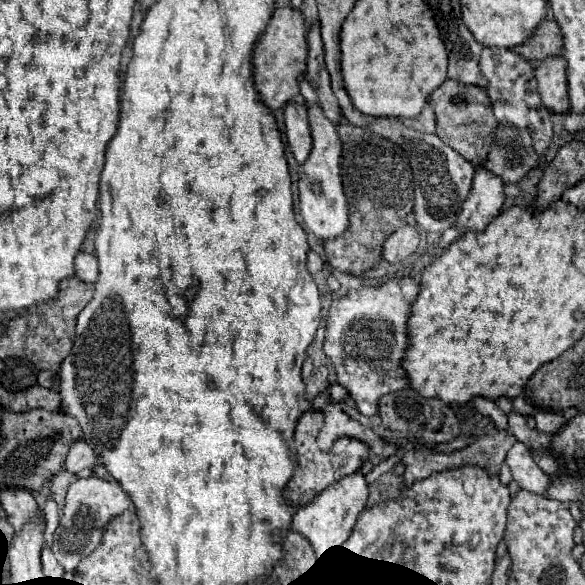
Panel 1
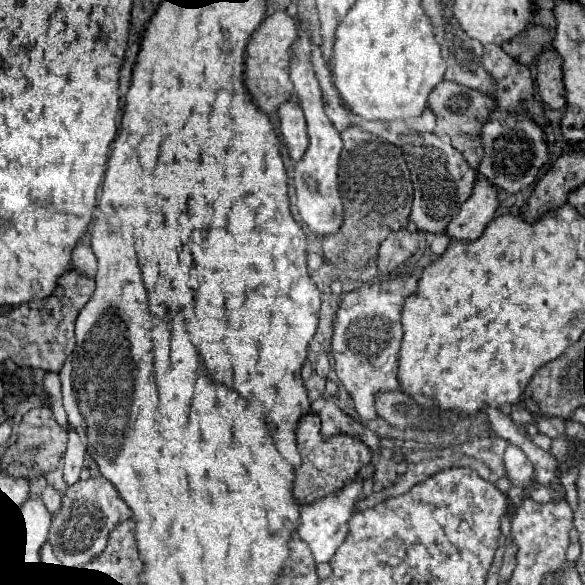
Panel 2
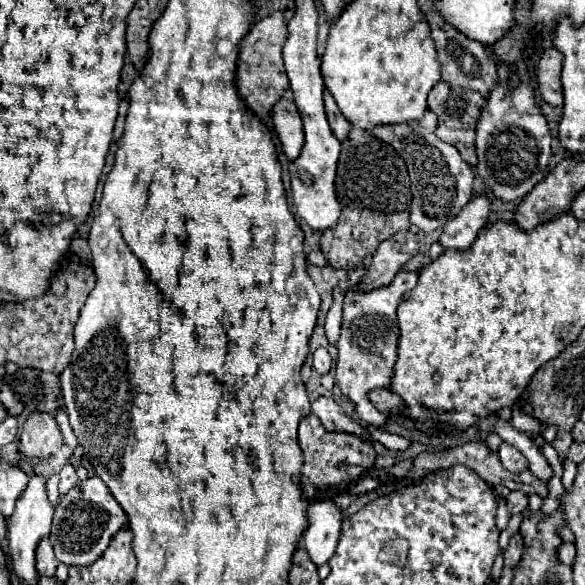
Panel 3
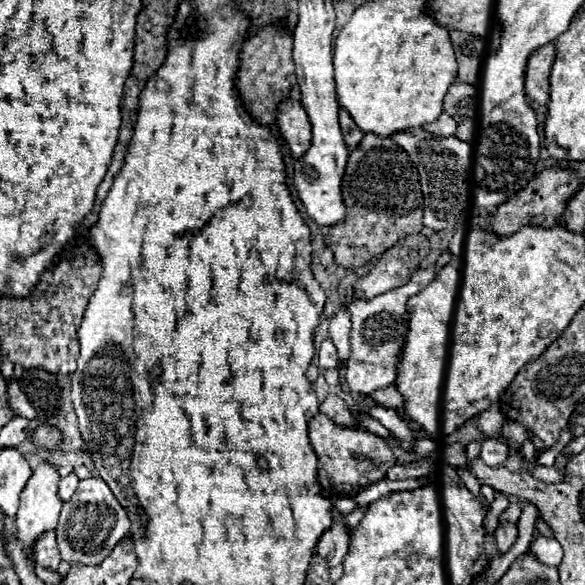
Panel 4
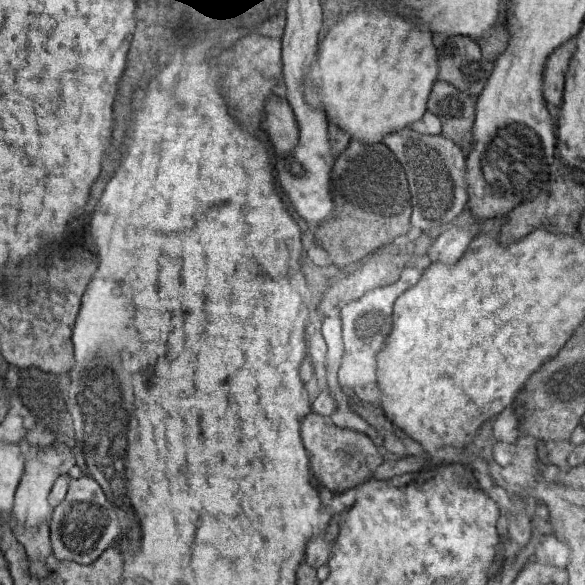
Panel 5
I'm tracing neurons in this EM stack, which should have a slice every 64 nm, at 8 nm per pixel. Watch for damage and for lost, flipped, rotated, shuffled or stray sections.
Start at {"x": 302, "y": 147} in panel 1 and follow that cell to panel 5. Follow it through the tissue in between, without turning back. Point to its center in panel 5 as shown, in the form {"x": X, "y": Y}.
{"x": 278, "y": 118}

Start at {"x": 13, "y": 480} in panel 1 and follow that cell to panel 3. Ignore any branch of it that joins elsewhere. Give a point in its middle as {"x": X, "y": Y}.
{"x": 41, "y": 437}

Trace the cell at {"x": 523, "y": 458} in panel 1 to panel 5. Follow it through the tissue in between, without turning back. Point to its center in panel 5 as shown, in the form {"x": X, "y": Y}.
{"x": 503, "y": 453}

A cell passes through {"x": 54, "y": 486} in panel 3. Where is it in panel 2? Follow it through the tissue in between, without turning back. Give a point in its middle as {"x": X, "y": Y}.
{"x": 51, "y": 499}

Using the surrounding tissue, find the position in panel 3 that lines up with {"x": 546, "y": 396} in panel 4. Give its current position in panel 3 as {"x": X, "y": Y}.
{"x": 560, "y": 397}

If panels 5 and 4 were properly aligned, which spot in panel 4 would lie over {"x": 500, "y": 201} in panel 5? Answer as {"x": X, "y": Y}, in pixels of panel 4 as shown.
{"x": 485, "y": 200}

